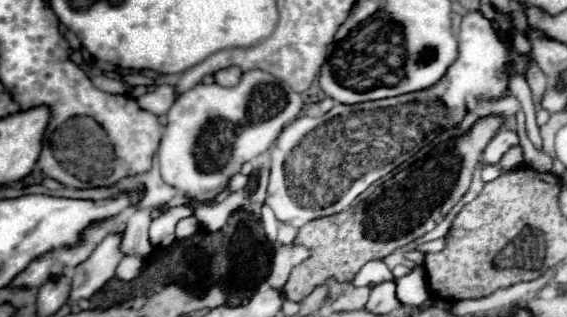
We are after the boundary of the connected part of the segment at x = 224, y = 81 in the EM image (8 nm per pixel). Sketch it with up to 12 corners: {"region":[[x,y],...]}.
{"region":[[223,68],[213,78],[219,86],[235,86],[239,82],[241,68]]}

